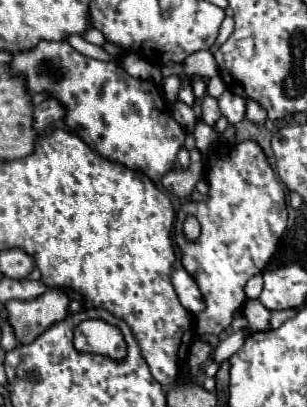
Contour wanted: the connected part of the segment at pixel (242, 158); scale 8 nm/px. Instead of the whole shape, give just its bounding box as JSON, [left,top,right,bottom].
[176,142,287,334]

